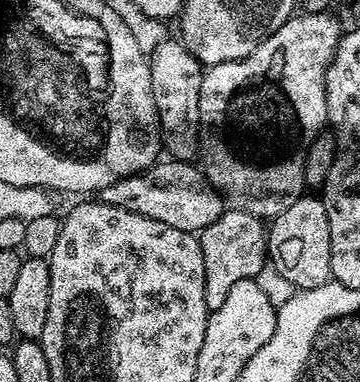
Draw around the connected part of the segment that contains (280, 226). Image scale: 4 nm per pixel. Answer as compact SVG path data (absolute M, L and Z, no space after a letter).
M318 195L300 196L293 206L270 221L267 228L267 255L269 264L280 271L296 290L316 288L332 279L329 214Z

